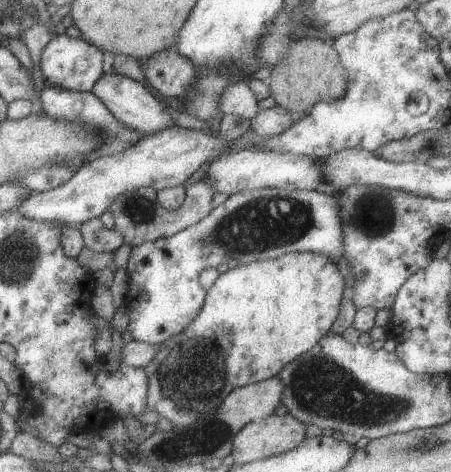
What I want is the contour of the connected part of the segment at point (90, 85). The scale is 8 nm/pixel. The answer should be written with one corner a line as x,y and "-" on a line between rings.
63,33
53,36
41,52
39,63
44,81
79,92
93,91
103,73
103,50
87,39
67,36

